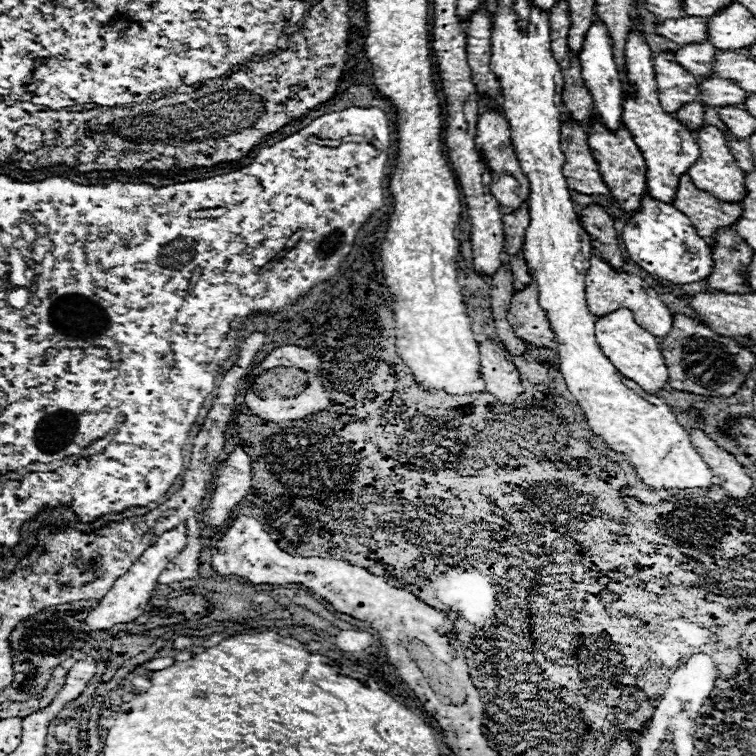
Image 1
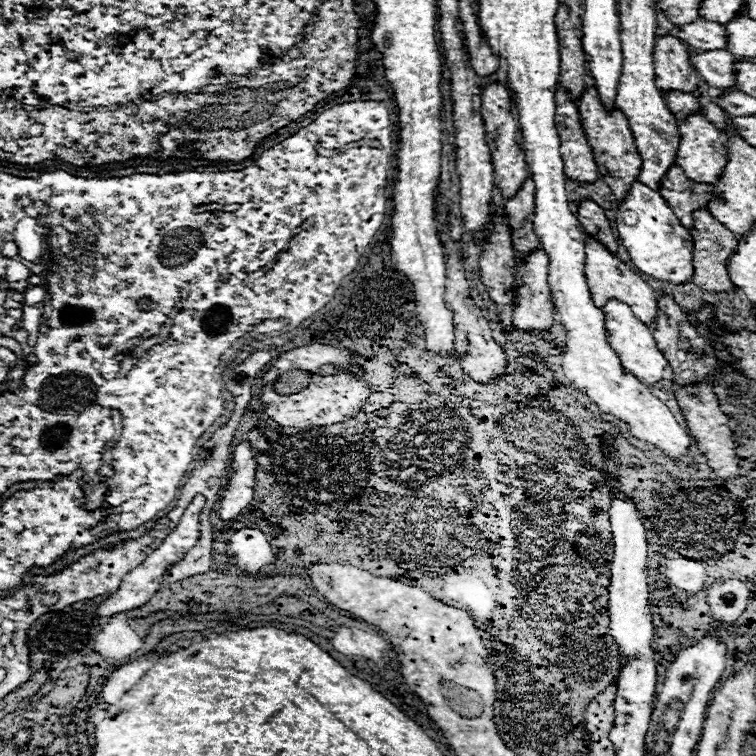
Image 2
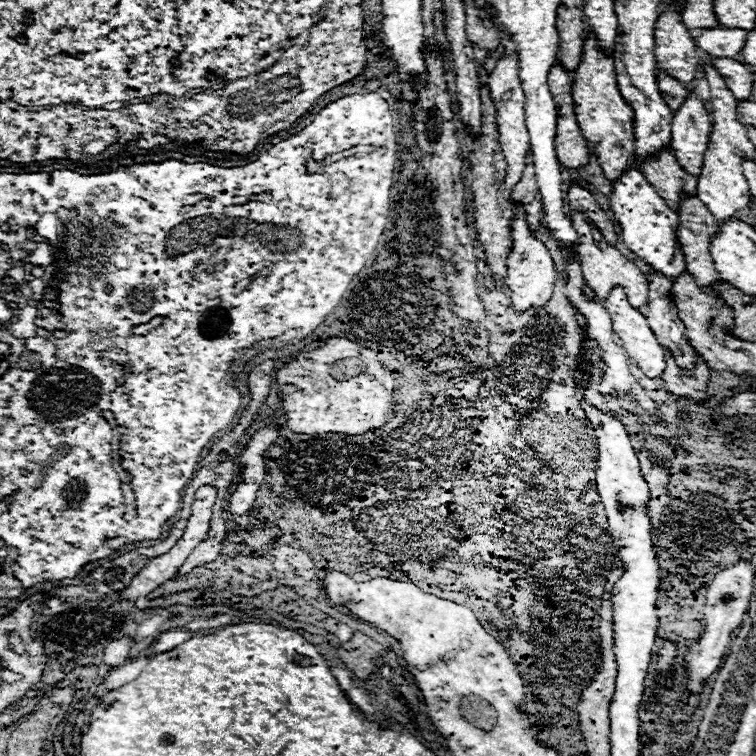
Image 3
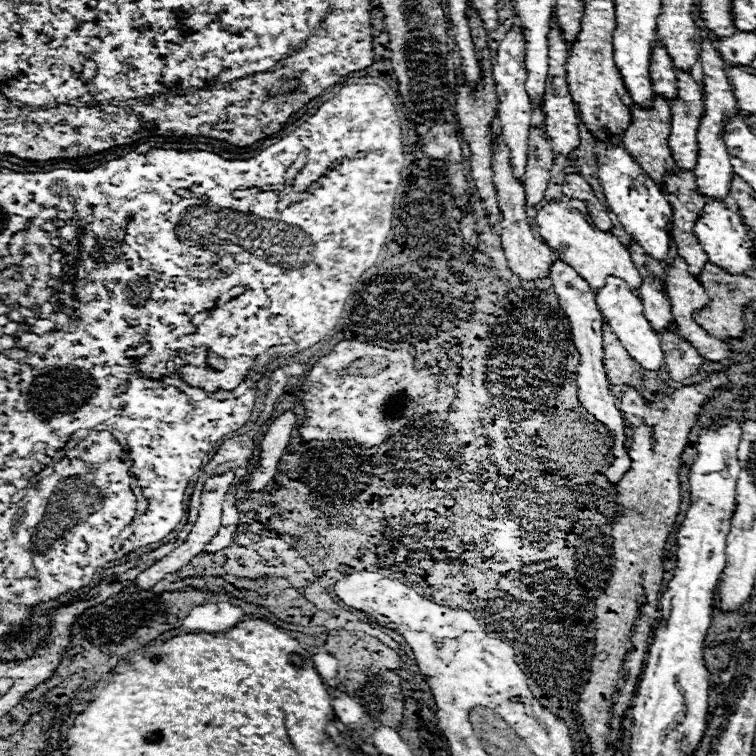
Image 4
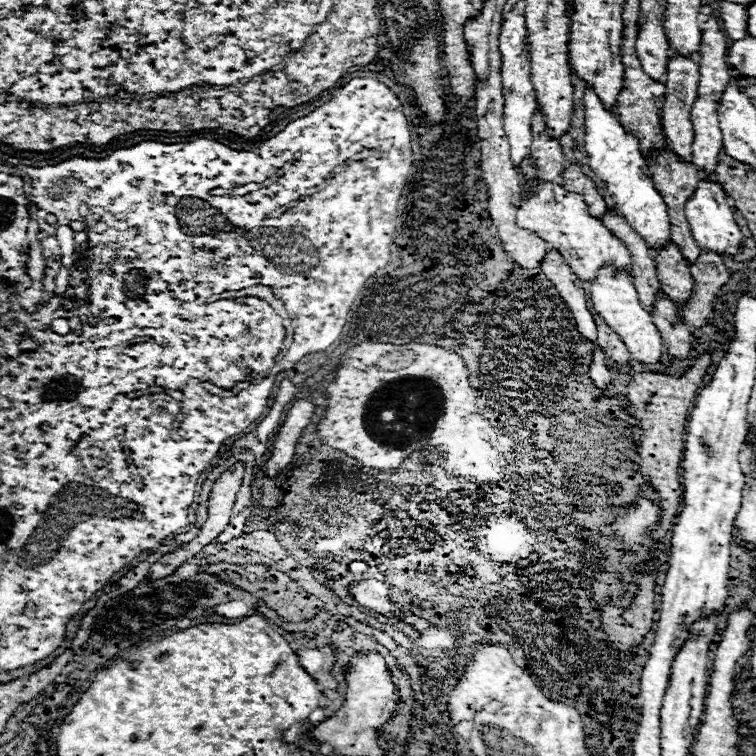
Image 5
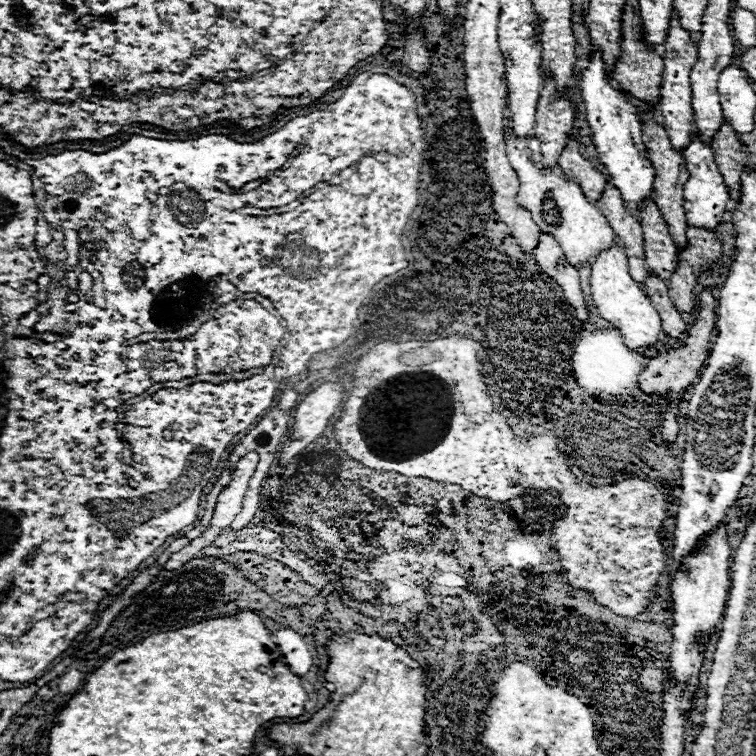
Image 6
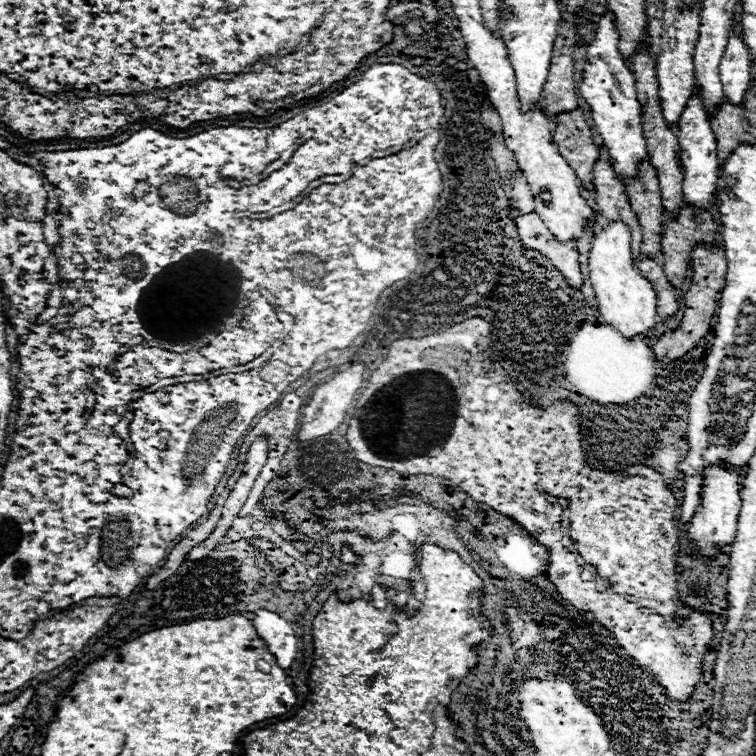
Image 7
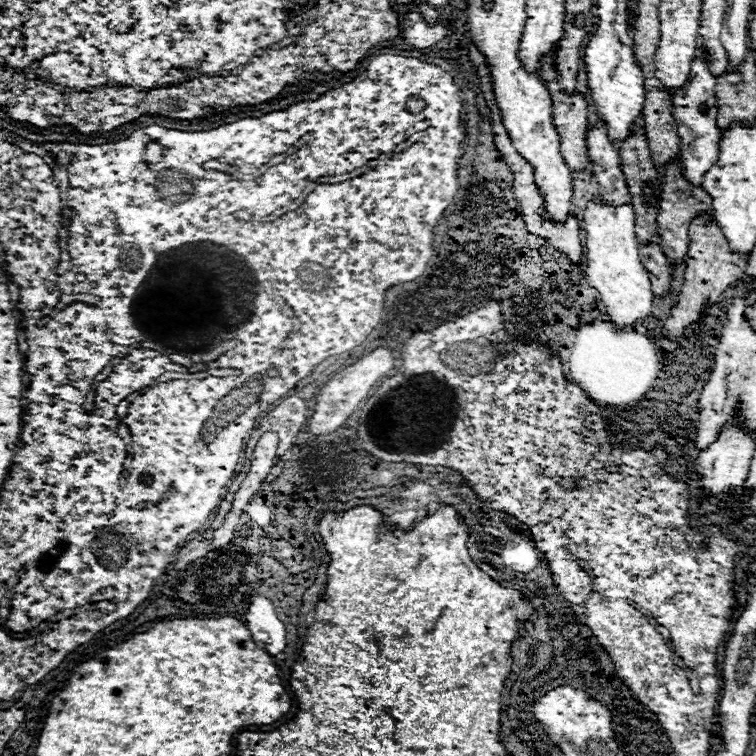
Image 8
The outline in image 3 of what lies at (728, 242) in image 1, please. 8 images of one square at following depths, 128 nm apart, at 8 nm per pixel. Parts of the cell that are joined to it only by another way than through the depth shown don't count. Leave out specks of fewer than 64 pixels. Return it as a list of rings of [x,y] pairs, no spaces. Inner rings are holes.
[[[684,196],[678,208],[678,244],[686,258],[686,270],[692,272],[692,278],[700,286],[714,284],[720,280],[720,274],[714,268],[708,244],[716,234],[716,218],[696,196]]]

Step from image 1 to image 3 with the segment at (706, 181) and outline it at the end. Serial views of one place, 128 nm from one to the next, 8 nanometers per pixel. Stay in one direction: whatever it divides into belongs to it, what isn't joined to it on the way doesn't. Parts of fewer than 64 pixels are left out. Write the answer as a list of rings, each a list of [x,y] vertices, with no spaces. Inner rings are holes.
[[[690,90],[684,104],[674,112],[670,146],[680,166],[692,176],[700,176],[710,128],[710,112],[704,108],[704,102],[696,98],[694,90]]]

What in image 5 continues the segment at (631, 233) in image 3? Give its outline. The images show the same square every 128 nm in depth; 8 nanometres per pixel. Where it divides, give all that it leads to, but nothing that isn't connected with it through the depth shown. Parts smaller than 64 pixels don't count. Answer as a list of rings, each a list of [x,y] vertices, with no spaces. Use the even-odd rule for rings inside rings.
[[[592,88],[584,90],[584,126],[586,126],[586,152],[588,166],[604,182],[608,194],[614,200],[616,212],[646,240],[650,248],[660,248],[670,240],[668,212],[662,196],[654,188],[652,176],[646,166],[646,158],[640,152],[640,140],[630,134],[612,110],[606,110]]]

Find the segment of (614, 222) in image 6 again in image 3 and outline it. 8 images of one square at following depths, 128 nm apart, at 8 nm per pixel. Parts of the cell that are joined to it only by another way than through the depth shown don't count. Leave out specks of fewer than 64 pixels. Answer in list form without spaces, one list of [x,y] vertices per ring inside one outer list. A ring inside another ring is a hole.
[[[650,268],[648,274],[648,304],[644,308],[644,316],[648,318],[648,326],[656,332],[660,344],[664,344],[682,368],[694,368],[694,356],[698,356],[686,340],[686,328],[682,320],[678,320],[678,310],[672,302],[672,278],[654,272]],[[690,348],[690,352],[688,352]]]

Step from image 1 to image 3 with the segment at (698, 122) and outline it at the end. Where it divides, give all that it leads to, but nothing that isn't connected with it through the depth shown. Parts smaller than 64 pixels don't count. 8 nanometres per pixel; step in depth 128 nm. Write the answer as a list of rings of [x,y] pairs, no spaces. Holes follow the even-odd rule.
[[[656,70],[656,80],[660,84],[660,92],[664,92],[664,100],[672,110],[678,110],[680,104],[684,102],[688,90],[674,78],[670,78],[666,72]]]

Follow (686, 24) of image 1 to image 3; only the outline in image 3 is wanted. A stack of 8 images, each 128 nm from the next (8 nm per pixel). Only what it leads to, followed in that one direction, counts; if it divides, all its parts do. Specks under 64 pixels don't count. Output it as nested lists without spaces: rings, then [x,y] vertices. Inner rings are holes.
[[[712,28],[704,30],[702,36],[696,38],[696,44],[710,56],[738,58],[746,44],[746,36],[748,32],[738,28]]]

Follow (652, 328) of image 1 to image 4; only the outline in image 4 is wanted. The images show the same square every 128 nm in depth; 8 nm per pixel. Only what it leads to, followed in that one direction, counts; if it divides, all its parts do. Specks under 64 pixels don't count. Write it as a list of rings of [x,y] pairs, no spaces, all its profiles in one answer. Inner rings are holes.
[[[554,198],[544,202],[536,214],[536,224],[540,228],[540,238],[558,252],[558,258],[564,260],[572,270],[578,272],[580,278],[588,280],[588,284],[598,290],[606,276],[622,278],[632,290],[638,290],[642,284],[642,276],[636,272],[636,266],[630,258],[626,246],[612,232],[598,230],[586,210],[586,204],[574,198]]]

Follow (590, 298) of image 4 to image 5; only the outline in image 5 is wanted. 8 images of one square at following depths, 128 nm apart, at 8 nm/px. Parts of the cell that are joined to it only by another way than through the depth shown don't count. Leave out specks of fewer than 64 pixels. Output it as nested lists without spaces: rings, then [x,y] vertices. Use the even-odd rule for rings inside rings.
[[[554,248],[546,252],[544,260],[540,262],[540,268],[546,274],[546,278],[558,288],[560,296],[572,310],[572,314],[576,318],[578,332],[584,338],[590,338],[594,342],[596,340],[596,322],[586,306],[586,294],[584,294],[582,282],[574,276],[574,272],[568,268],[568,264],[560,256],[560,252],[556,252]],[[600,348],[594,352],[594,362],[590,366],[590,378],[596,382],[600,390],[606,390],[606,384],[610,382],[610,372],[604,366],[604,354],[600,352]]]

